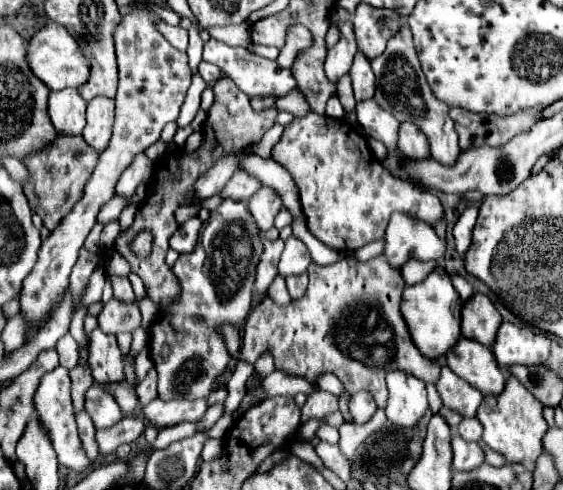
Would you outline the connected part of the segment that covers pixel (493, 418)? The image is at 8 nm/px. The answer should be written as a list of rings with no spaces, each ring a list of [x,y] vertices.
[[[509,377],[505,389],[499,395],[485,395],[479,409],[477,419],[483,425],[483,441],[497,453],[501,453],[509,463],[525,463],[537,461],[543,453],[541,439],[547,431],[547,421],[543,419],[543,405],[539,399],[529,395],[527,387],[519,383],[517,377]]]

